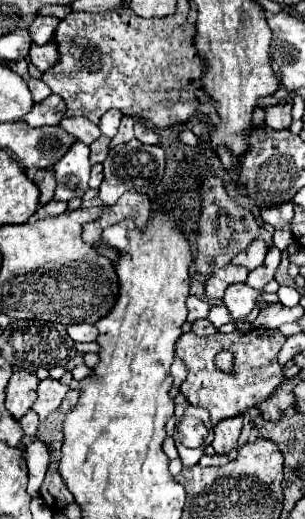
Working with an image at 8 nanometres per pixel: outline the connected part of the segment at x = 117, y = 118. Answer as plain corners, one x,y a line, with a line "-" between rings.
109,109
109,111
101,117
101,121
99,121
99,129
101,129
101,133
103,133
105,137
111,139
111,137
117,133
117,127
119,127
119,123
121,123
121,117
123,117
121,111
117,111
117,109

